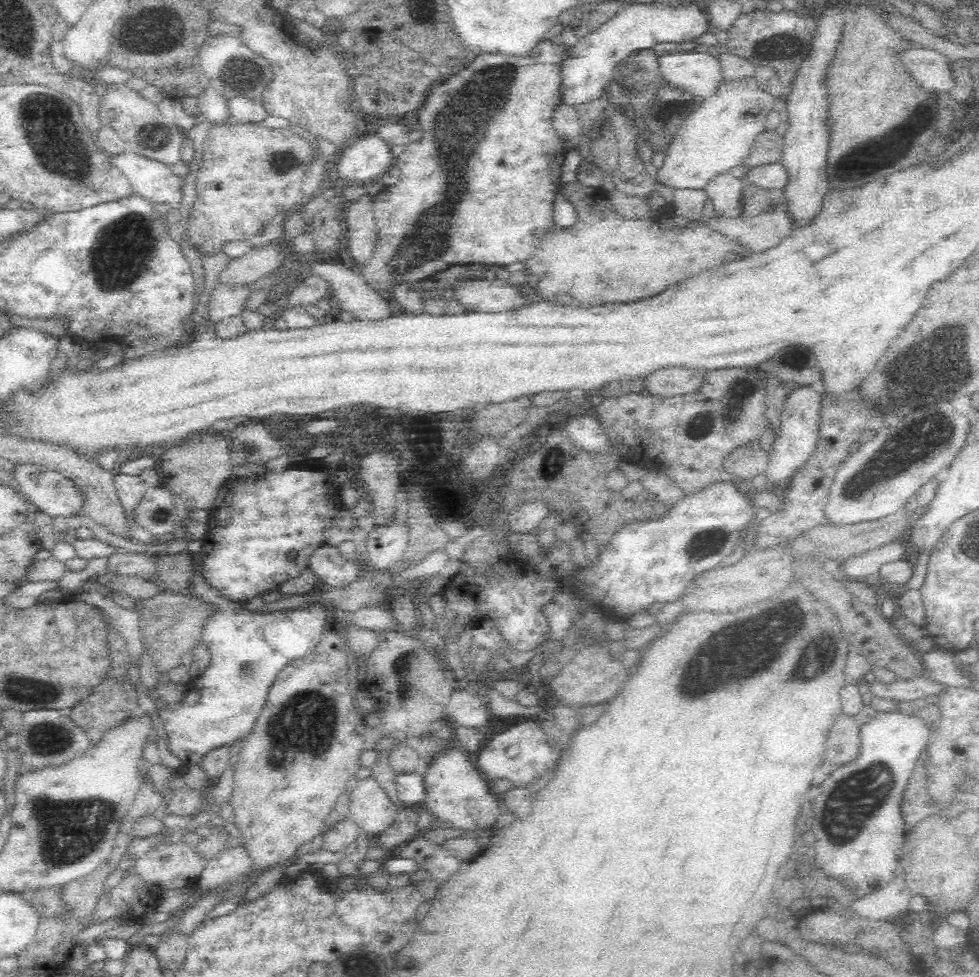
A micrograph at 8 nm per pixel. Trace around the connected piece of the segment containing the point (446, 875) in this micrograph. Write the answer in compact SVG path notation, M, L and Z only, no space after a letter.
M413 837L391 849L394 857L413 858L419 862L420 868L427 869L437 884L448 880L460 868L462 861L454 856L451 850L444 850L440 844L432 843L422 837Z

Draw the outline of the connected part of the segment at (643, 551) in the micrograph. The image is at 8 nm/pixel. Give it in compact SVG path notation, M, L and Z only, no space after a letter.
M717 478L706 488L690 492L688 496L680 498L674 504L668 505L668 511L660 518L649 520L632 520L626 526L620 526L610 542L599 550L596 560L586 558L586 564L574 562L572 548L564 540L554 540L548 548L540 544L536 538L536 530L532 534L528 530L518 531L502 525L494 529L490 534L490 540L494 538L494 544L500 548L504 546L504 552L488 564L490 576L482 574L478 566L464 564L464 568L444 584L442 590L442 610L444 620L448 624L448 640L456 642L460 634L470 626L480 626L482 622L490 620L490 624L500 632L502 640L512 652L532 652L538 650L538 646L544 646L550 640L550 624L544 616L544 608L548 604L554 604L556 594L570 590L573 600L585 609L597 610L603 619L610 621L627 620L639 612L648 610L654 602L674 602L678 600L680 592L684 590L686 582L696 576L698 572L710 570L718 566L734 548L740 530L748 522L755 519L756 508L746 500L743 492L743 482L736 478Z

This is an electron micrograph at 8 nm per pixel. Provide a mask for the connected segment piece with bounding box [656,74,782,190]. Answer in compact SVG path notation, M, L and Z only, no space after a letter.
M755 74L744 78L722 78L715 87L714 94L691 102L691 111L682 118L674 139L667 147L664 165L656 180L676 188L700 190L720 174L741 172L741 166L748 160L756 138L763 131L769 130L767 116L775 108L782 108L781 101L760 88Z

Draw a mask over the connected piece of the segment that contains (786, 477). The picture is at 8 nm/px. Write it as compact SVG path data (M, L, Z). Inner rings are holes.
M801 386L788 395L782 409L779 428L769 450L769 459L762 472L766 476L766 486L788 484L793 474L798 472L816 450L819 441L820 396L812 387Z

